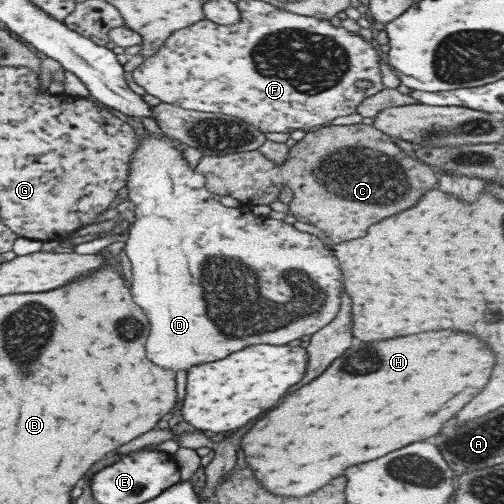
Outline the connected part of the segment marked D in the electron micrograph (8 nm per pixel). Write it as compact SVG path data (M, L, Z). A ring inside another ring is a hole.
M135 132L135 137L137 137L137 148L131 154L131 160L127 164L125 182L126 198L134 204L132 212L135 220L127 225L128 234L127 240L124 242L122 257L124 262L131 265L131 278L127 285L131 286L133 302L143 310L143 314L147 316L147 322L149 322L149 336L147 336L147 342L145 342L145 354L147 354L147 360L151 364L155 364L163 370L181 372L181 370L188 370L191 366L221 360L227 354L237 352L237 350L241 350L245 346L251 346L251 344L286 345L302 336L310 336L331 323L331 320L335 318L335 312L339 310L339 304L341 304L339 296L341 296L341 290L343 290L343 272L339 270L339 262L333 256L331 247L323 246L323 243L317 237L300 232L293 225L287 224L281 219L255 216L247 208L241 209L221 205L218 200L211 198L210 191L205 187L203 174L197 174L194 169L188 166L181 151L177 150L168 138L151 132L147 132L147 135L139 135Z

